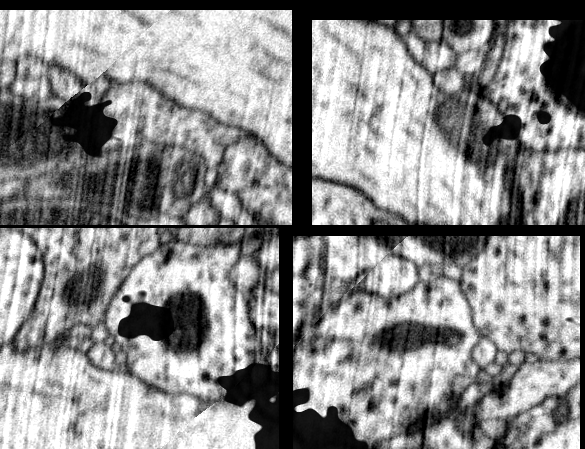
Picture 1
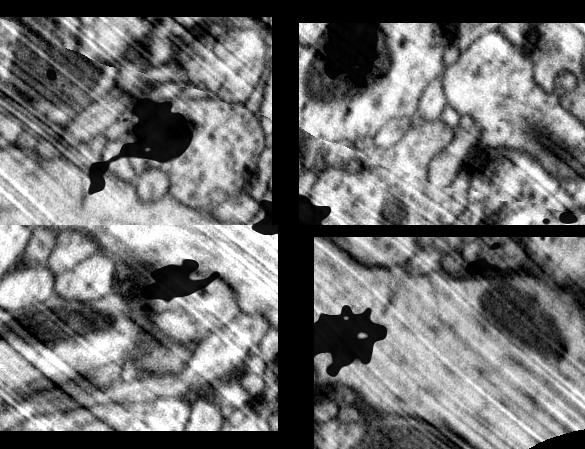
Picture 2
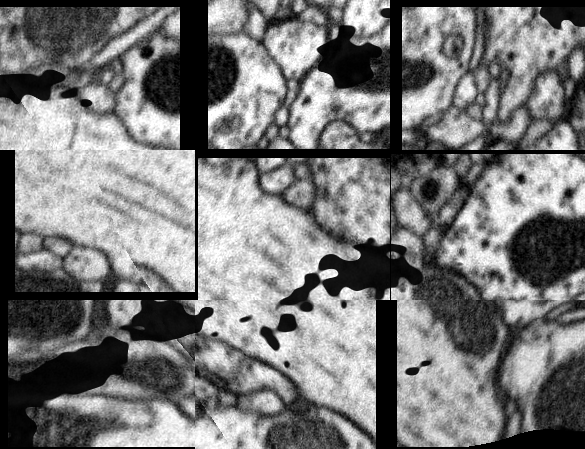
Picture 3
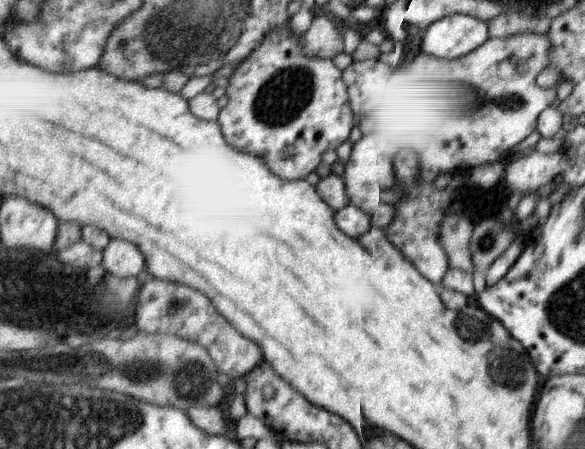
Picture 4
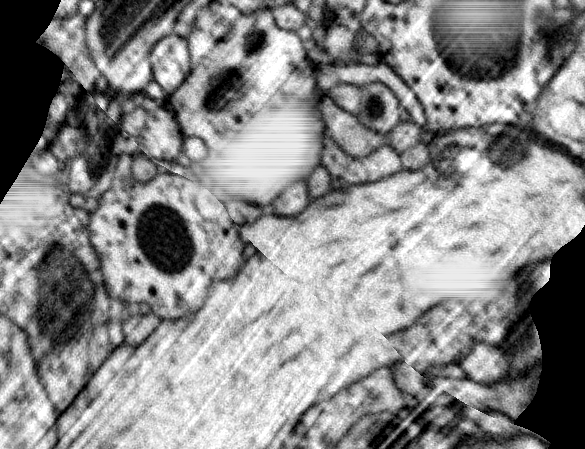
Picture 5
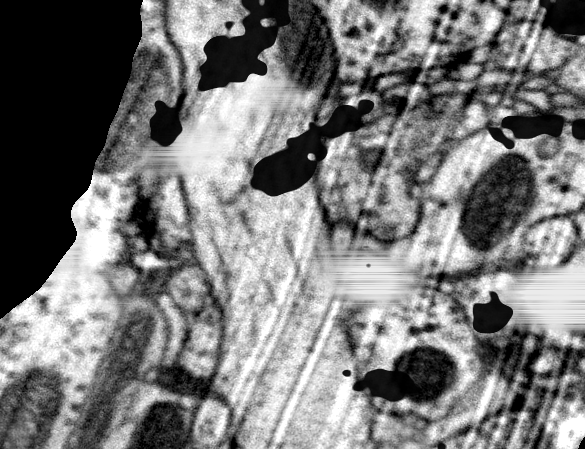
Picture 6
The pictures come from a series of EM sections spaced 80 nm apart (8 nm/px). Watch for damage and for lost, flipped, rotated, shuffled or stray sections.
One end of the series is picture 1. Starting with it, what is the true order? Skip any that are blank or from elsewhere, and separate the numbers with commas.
1, 5, 4, 3, 6, 2

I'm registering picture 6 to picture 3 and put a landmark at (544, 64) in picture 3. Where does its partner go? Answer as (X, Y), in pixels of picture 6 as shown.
(565, 55)

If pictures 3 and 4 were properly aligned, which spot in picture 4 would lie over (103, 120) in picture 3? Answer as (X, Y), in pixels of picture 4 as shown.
(207, 128)

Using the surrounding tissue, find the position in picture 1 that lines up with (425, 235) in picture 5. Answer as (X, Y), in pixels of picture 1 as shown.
(389, 134)

